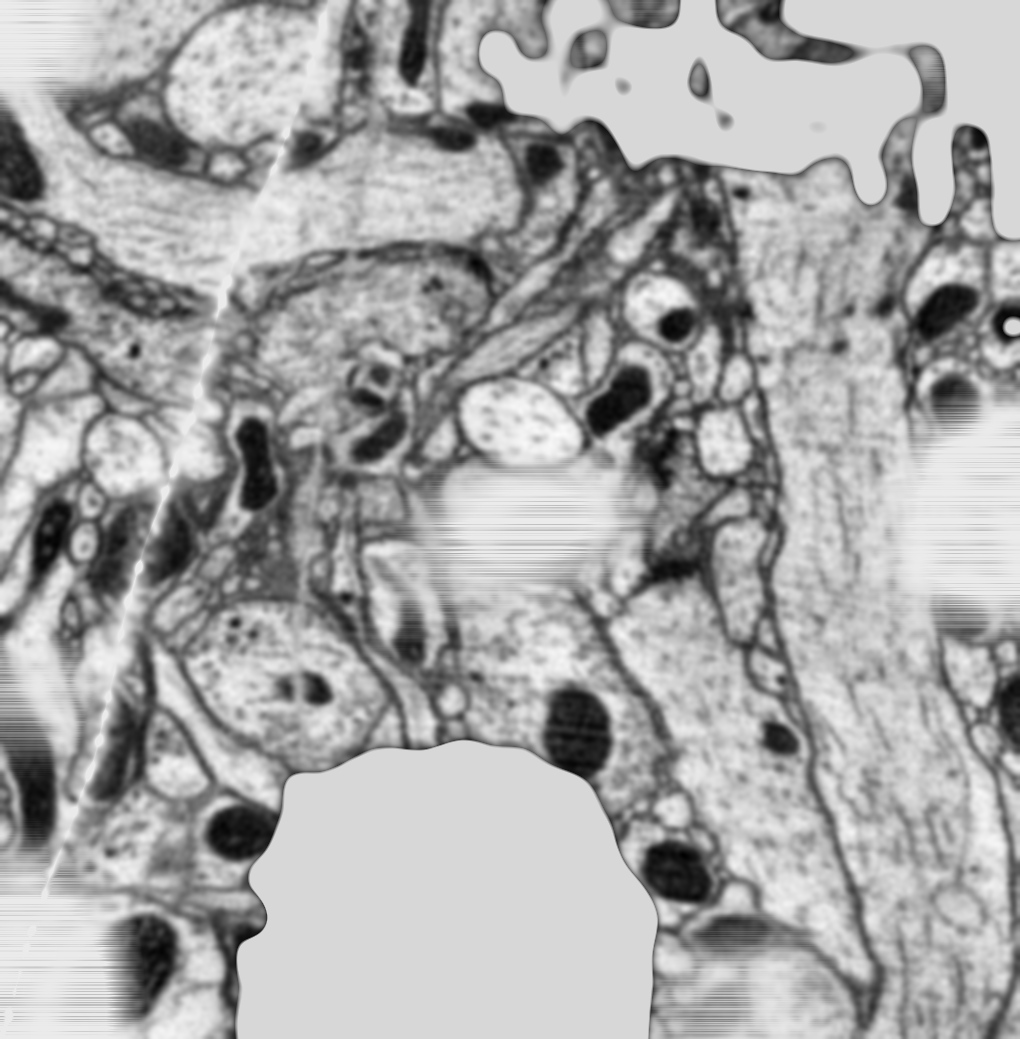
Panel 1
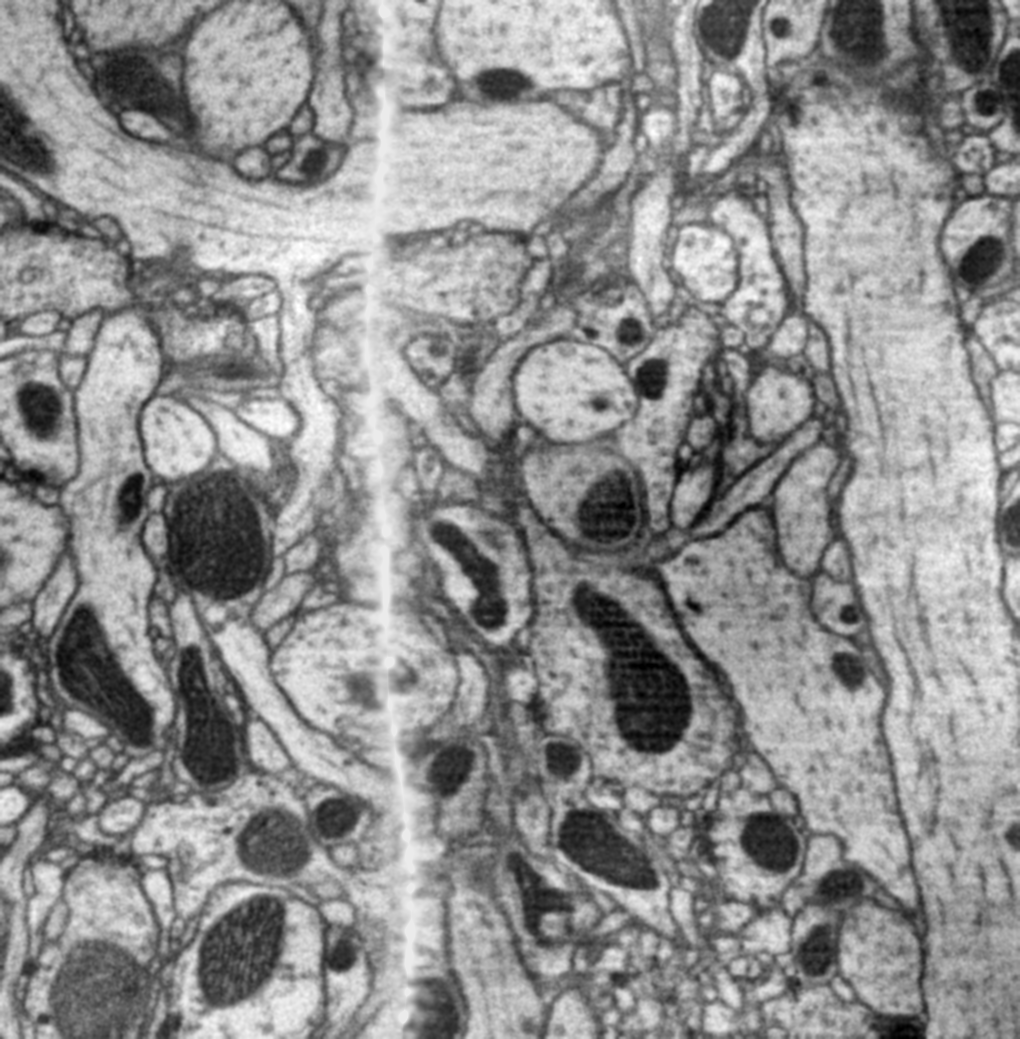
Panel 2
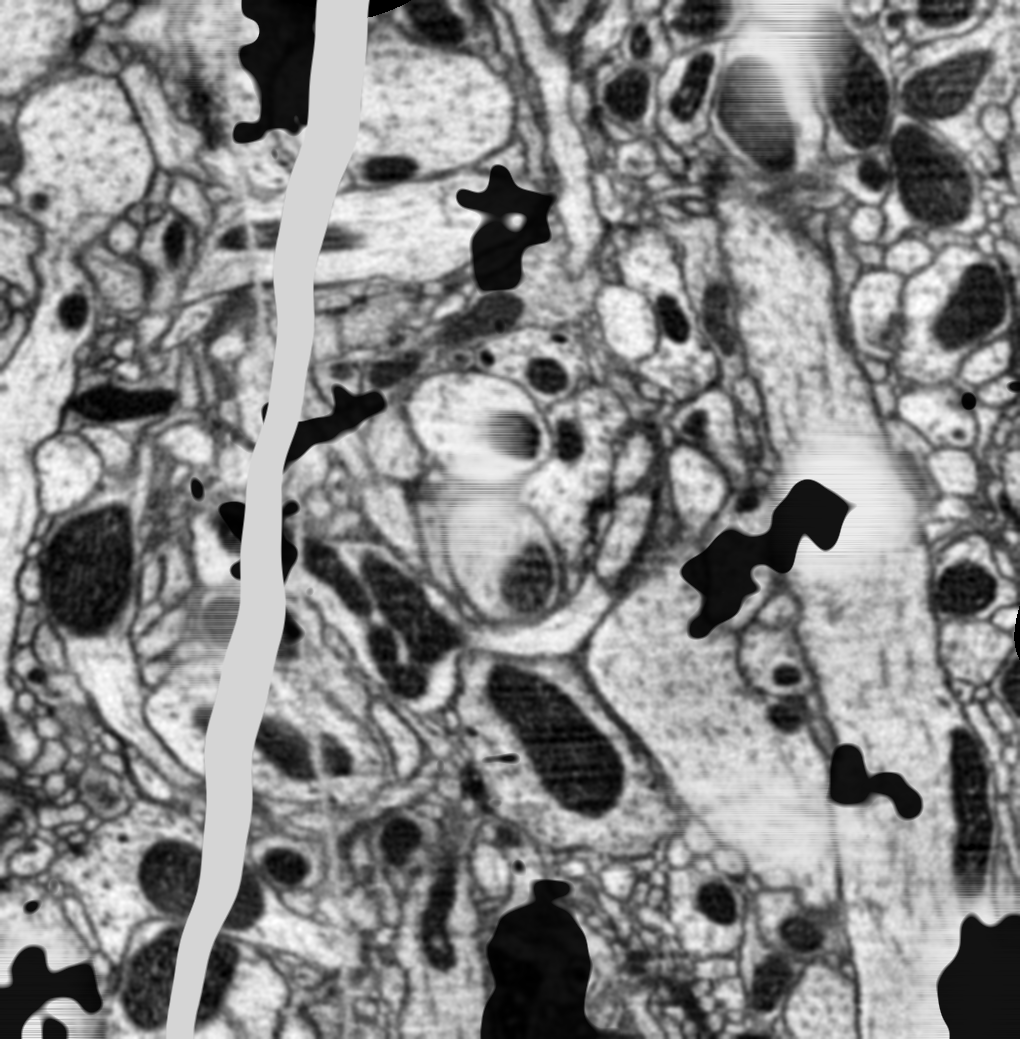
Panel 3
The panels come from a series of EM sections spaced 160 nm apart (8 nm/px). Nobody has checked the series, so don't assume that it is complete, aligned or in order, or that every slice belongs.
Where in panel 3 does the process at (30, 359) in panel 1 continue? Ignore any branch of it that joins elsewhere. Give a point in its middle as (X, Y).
(2, 350)

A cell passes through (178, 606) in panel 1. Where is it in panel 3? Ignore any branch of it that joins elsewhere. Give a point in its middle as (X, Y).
(166, 633)

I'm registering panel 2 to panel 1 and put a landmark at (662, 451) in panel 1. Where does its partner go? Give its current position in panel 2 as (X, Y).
(715, 404)

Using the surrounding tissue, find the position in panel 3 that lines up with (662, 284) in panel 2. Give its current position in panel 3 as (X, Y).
(582, 331)

